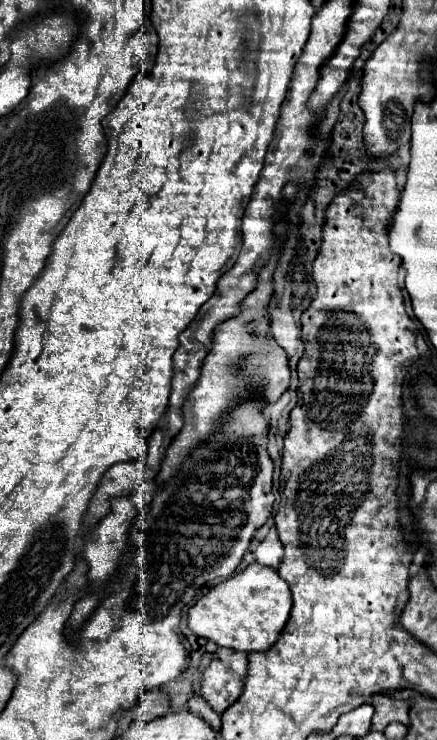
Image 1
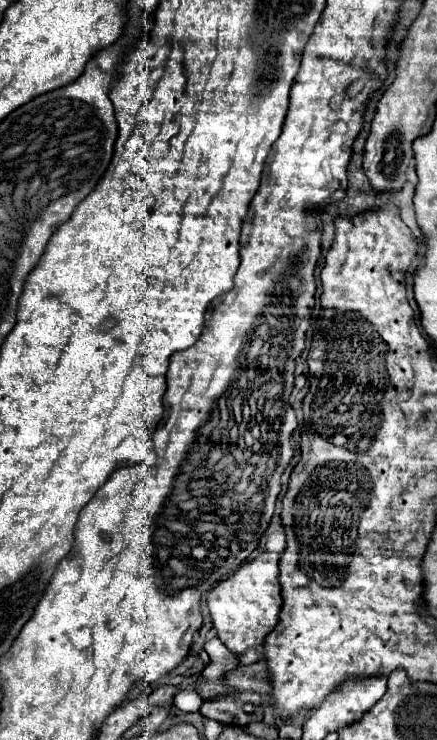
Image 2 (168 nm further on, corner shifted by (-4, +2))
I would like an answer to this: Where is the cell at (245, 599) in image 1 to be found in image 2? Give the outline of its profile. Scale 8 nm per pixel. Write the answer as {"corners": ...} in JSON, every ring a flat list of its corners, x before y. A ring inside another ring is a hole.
{"corners":[[263,552,255,560,245,562,235,574,219,582,207,594,207,608,217,638,223,640,225,646,235,654,243,654,249,648,257,648,263,644,265,636,279,622,281,606,283,606,283,598,281,598,281,584,279,584,277,552]]}

